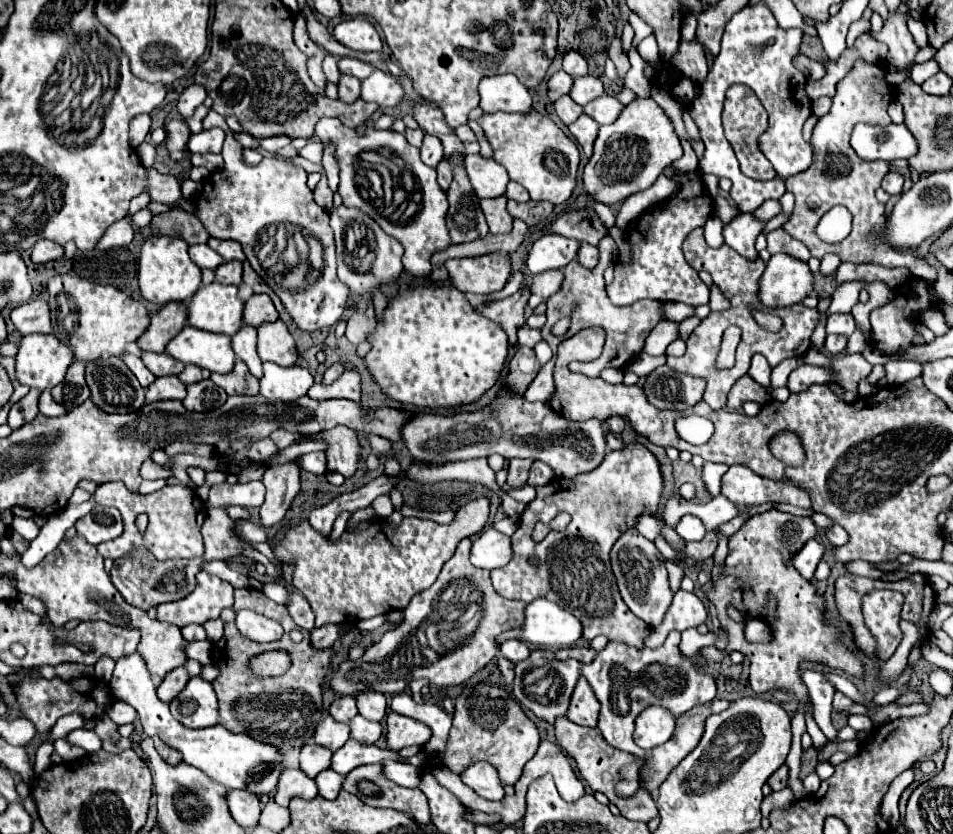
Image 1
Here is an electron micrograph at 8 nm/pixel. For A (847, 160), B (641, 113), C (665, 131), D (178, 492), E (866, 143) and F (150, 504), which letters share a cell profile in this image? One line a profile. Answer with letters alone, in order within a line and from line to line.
A
B C
D F
E

